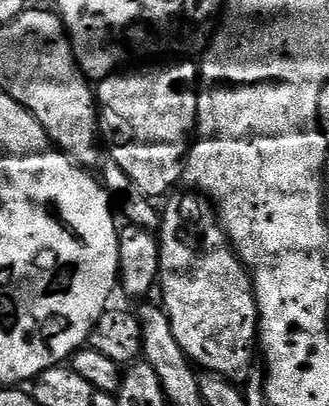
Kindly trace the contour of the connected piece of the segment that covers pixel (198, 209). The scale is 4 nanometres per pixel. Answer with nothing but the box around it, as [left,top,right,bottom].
[160,193,260,381]

